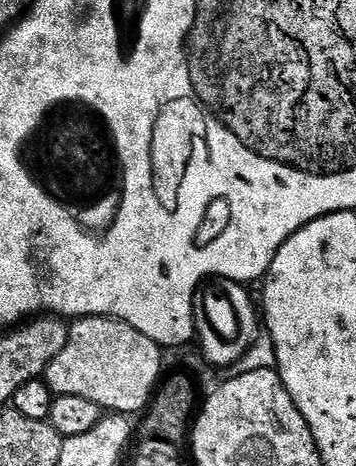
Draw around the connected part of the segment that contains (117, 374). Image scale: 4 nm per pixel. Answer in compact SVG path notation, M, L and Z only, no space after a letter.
M78 317L69 325L67 347L51 359L43 379L54 395L80 395L82 399L91 399L91 403L99 403L99 407L110 414L134 415L148 406L162 380L161 353L162 346L147 339L143 331L135 331L135 327L116 321L114 317Z

